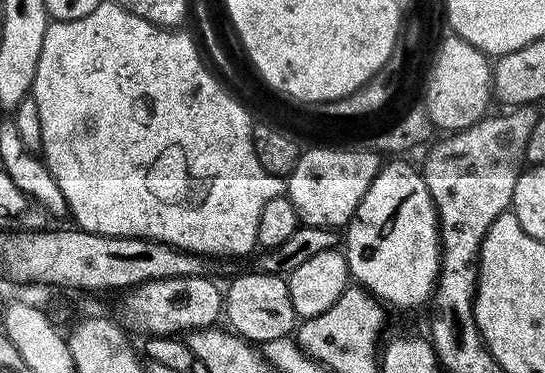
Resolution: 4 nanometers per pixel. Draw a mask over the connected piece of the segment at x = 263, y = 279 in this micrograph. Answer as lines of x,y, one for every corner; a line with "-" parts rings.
258,270
237,277
229,288
226,288
224,311
226,320
230,322
228,325
242,338
254,344
286,339
297,324
286,279

